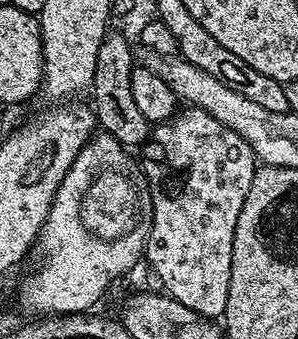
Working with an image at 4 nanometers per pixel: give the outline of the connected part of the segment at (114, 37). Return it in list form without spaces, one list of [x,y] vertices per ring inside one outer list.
[[[108,32],[101,40],[101,48],[97,52],[97,72],[93,72],[89,87],[89,102],[102,133],[113,136],[122,146],[139,148],[149,137],[149,123],[145,116],[141,116],[141,108],[137,108],[133,100],[131,73],[137,64],[137,58],[131,55],[130,44],[129,38],[120,32]]]

